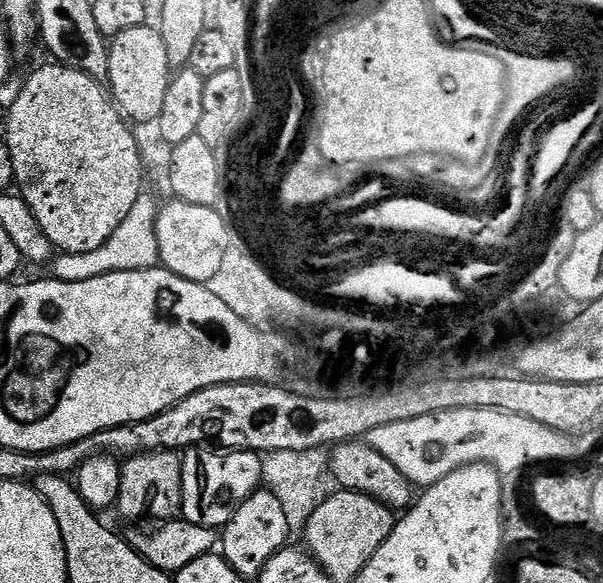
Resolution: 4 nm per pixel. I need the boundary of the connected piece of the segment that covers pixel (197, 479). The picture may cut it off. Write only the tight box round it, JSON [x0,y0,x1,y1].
[181,451,262,529]

